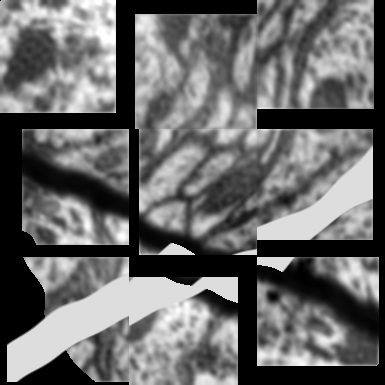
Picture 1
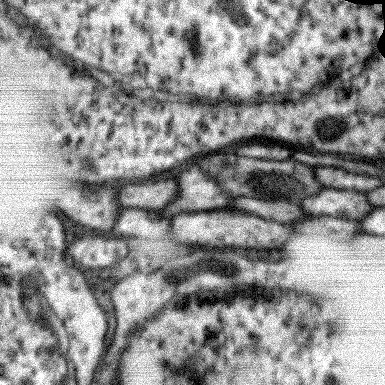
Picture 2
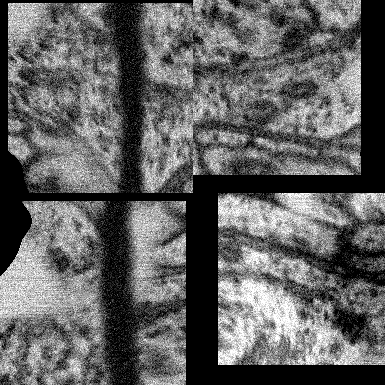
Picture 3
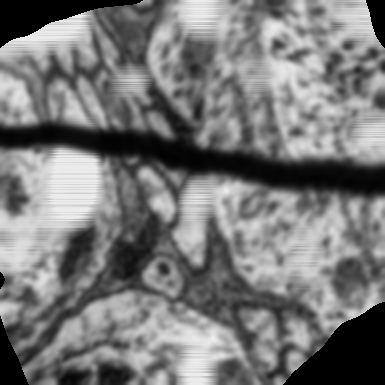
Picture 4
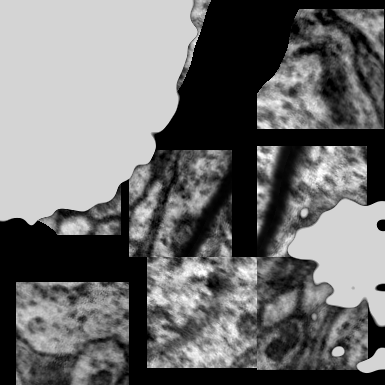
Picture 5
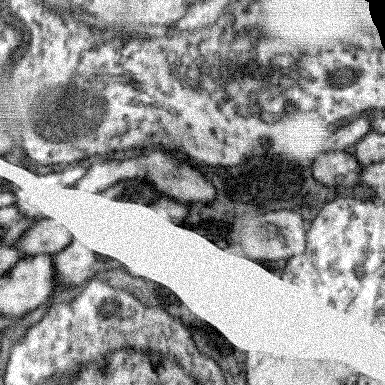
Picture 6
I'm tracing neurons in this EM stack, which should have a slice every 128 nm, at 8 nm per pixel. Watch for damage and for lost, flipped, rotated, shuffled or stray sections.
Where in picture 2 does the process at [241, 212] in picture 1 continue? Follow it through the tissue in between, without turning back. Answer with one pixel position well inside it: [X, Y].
[276, 152]

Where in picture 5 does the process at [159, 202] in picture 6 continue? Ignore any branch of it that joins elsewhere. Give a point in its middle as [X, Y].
[282, 307]

